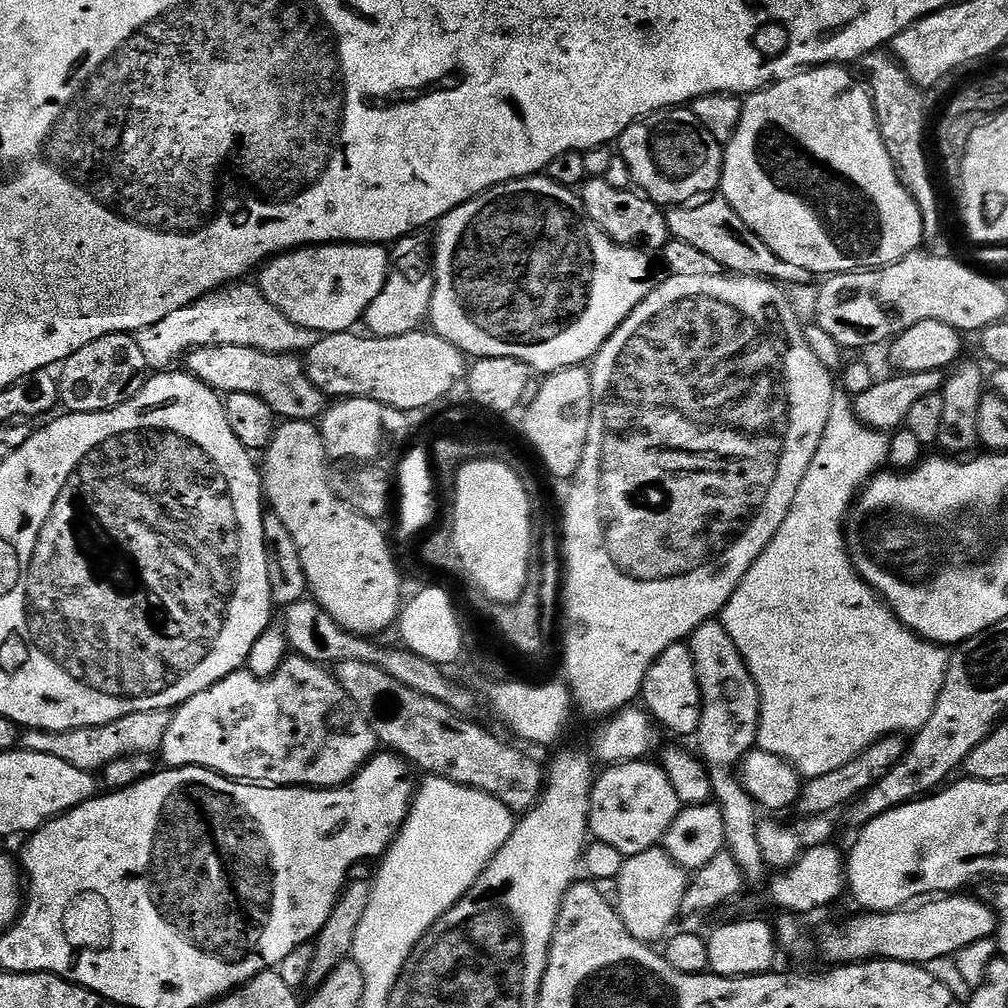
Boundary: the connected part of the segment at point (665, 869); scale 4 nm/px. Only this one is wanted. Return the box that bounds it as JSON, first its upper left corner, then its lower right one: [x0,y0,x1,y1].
[614,846,689,946]

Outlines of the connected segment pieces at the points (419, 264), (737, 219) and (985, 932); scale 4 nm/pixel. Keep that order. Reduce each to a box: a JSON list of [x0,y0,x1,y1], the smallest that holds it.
[[363,240,434,338],[666,194,810,286],[820,894,996,966]]

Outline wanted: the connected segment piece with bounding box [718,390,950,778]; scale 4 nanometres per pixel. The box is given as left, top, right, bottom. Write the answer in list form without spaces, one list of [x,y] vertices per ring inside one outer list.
[[[843,390],[837,391],[832,398],[830,418],[826,422],[822,442],[798,486],[790,514],[786,514],[786,522],[782,522],[778,534],[774,534],[770,546],[766,546],[766,550],[757,558],[754,566],[750,566],[746,578],[742,578],[738,590],[734,590],[730,602],[718,617],[726,634],[730,634],[730,638],[734,638],[734,646],[738,646],[738,650],[760,691],[759,751],[769,752],[782,758],[804,778],[830,774],[842,766],[846,766],[855,756],[861,756],[871,744],[877,744],[885,737],[905,734],[904,732],[909,732],[909,734],[919,732],[922,726],[926,726],[930,714],[934,714],[938,694],[942,690],[944,679],[948,673],[949,649],[917,636],[892,613],[892,609],[881,600],[879,594],[856,572],[856,568],[852,564],[852,554],[846,543],[846,521],[857,503],[864,485],[888,464],[890,448],[891,439],[885,433],[877,432],[875,428],[867,428],[856,417],[853,397]]]

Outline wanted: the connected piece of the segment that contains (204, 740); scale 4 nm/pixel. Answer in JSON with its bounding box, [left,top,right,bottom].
[159,655,378,788]

